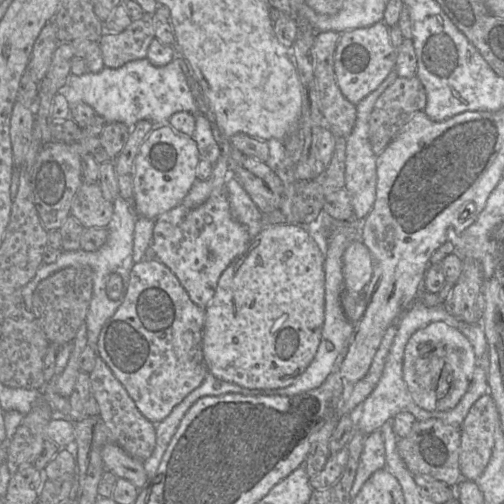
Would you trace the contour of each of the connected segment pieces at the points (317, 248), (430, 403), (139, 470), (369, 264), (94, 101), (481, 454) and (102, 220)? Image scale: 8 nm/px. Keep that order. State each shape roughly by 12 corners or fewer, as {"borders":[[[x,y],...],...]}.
{"borders":[[[265,226],[205,308],[209,373],[291,385],[325,314],[325,249]],[[458,329],[409,338],[403,378],[427,411],[454,408],[477,365]],[[114,443],[101,451],[106,471],[139,490],[148,477],[143,462]],[[352,241],[342,256],[345,289],[363,292],[373,274],[367,246]],[[178,60],[69,74],[59,91],[133,128],[197,114]],[[491,393],[473,404],[460,427],[459,468],[484,472],[500,415]],[[83,182],[70,215],[84,228],[107,228],[114,203],[98,182]]]}

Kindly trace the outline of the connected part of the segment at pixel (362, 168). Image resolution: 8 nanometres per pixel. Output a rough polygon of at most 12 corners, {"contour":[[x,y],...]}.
{"contour":[[357,105],[346,138],[345,187],[354,220],[376,199],[376,159],[369,137],[371,106]]}

